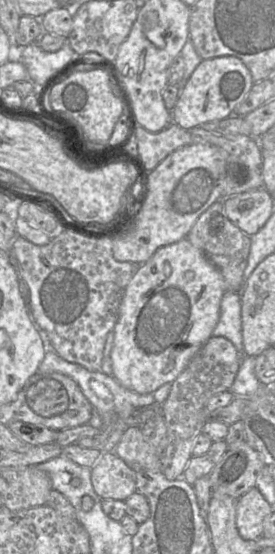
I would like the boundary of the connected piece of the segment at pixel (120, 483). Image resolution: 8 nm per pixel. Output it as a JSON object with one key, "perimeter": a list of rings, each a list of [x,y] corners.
{"perimeter":[[[103,452],[91,467],[94,491],[102,499],[125,501],[136,492],[134,470],[114,452]]]}

